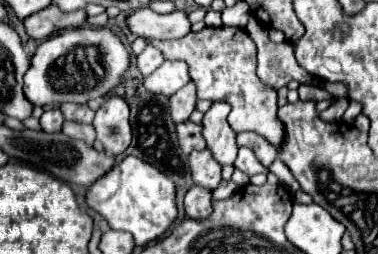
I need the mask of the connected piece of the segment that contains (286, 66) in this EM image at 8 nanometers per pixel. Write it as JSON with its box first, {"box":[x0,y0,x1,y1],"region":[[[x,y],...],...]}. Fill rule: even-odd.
{"box":[246,17,316,89],"region":[[[250,17],[246,31],[258,45],[258,73],[264,83],[276,89],[288,85],[292,79],[300,83],[316,83],[310,73],[304,73],[304,69],[296,65],[292,45],[286,41],[272,43],[268,37],[268,27],[256,21],[256,17]]]}

